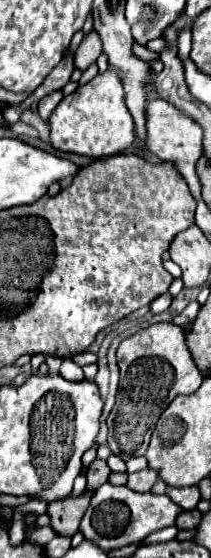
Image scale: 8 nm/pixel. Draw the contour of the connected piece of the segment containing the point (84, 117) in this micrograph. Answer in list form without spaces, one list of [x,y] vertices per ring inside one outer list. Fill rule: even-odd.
[[[107,69],[103,75],[97,75],[85,87],[77,87],[75,93],[63,97],[49,119],[51,127],[51,145],[57,151],[77,153],[91,159],[105,159],[119,155],[133,147],[135,127],[133,119],[125,107],[121,81],[113,69]]]

